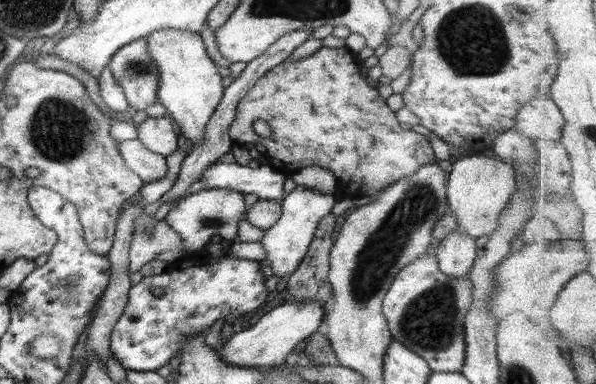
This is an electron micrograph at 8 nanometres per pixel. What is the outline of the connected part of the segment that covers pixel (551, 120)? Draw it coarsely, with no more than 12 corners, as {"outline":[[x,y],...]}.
{"outline":[[550,98],[531,99],[514,130],[534,140],[561,140],[567,119]]}

